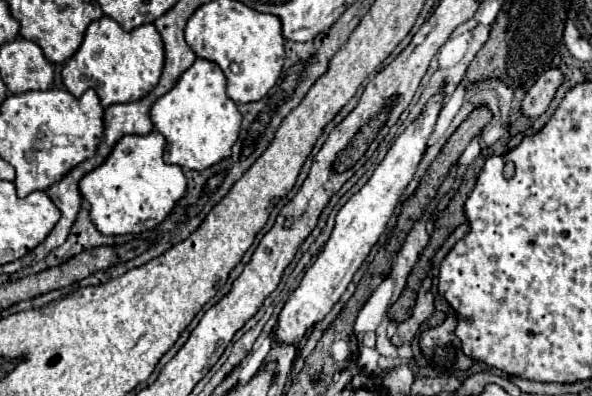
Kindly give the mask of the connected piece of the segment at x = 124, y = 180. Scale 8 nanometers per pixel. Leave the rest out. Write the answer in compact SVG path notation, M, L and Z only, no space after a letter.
M157 130L147 136L125 136L99 168L81 178L79 190L91 204L91 220L101 234L139 234L169 216L187 182L181 166L165 164L163 156L165 138Z

